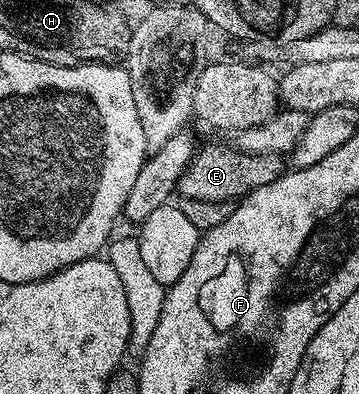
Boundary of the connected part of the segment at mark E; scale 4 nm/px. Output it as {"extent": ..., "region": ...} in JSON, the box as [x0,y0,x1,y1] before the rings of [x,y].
{"extent":[177,145,285,201],"region":[[[207,145],[191,158],[191,165],[185,169],[177,190],[182,199],[205,199],[206,201],[235,201],[248,197],[257,187],[273,183],[285,172],[285,161],[274,153],[249,155],[227,145]]]}

